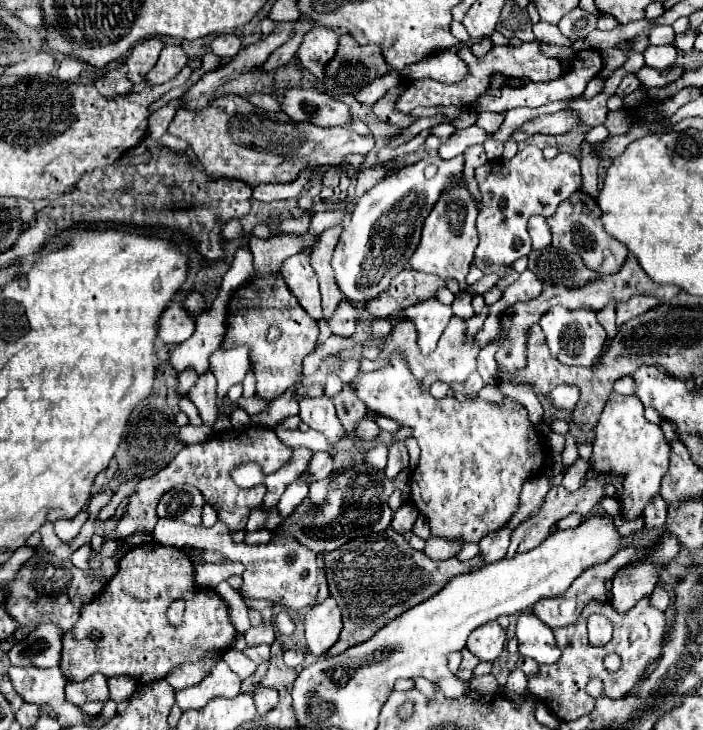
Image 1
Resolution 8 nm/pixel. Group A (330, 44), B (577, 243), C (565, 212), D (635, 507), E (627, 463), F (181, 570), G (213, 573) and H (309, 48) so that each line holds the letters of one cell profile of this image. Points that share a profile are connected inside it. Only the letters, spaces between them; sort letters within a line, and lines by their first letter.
A H
B C
D E
F
G

